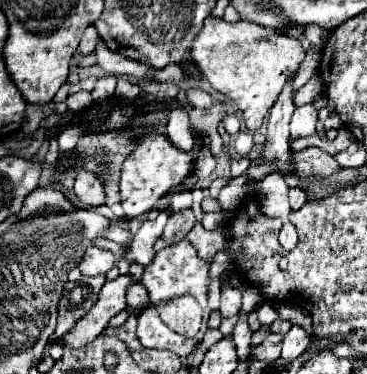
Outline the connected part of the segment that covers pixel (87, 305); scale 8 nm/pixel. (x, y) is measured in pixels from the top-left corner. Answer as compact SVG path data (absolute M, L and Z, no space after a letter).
M104 275L96 277L82 277L76 283L66 283L64 295L58 303L58 325L56 335L64 335L64 331L72 329L72 323L80 319L80 315L86 315L92 309L92 303L96 303L96 295L100 293L100 287L106 283Z

